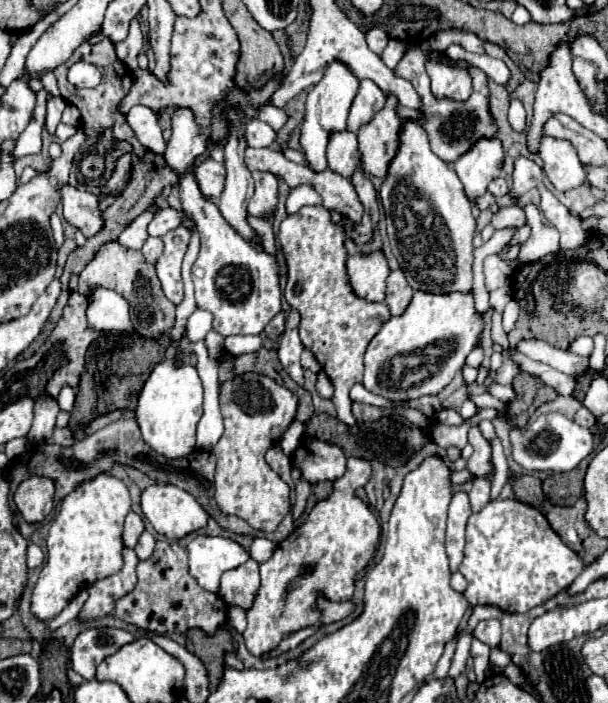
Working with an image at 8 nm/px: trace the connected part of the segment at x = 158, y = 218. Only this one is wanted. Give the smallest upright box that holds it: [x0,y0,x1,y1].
[148,208,188,236]

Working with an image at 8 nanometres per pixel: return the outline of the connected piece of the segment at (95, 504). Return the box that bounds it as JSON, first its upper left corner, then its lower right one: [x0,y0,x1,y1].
[30,474,128,622]

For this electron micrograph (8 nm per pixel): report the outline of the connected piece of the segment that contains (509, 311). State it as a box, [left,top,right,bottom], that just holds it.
[502,300,518,334]

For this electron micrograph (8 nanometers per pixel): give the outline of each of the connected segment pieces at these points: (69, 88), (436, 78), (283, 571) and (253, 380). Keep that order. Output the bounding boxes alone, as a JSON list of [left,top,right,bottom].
[[54,38,146,158],[426,60,472,100],[242,458,380,656],[212,374,298,534]]

